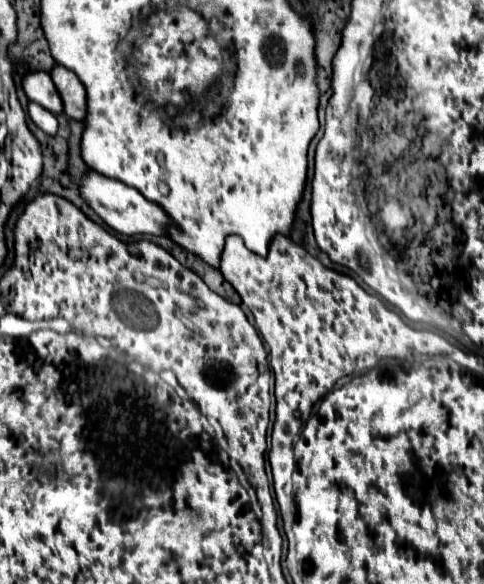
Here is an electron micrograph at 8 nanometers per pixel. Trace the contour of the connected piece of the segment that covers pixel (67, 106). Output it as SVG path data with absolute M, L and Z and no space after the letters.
M55 64L55 68L51 68L51 80L63 100L63 114L73 118L73 120L83 120L87 114L87 96L83 90L83 84L77 80L77 76Z

